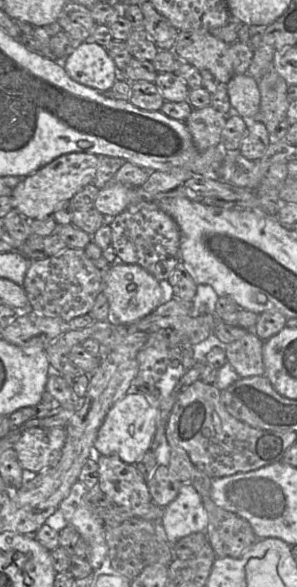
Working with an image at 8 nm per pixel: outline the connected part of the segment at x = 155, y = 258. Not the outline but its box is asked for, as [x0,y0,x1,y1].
[106,206,182,282]

